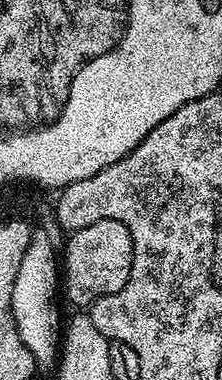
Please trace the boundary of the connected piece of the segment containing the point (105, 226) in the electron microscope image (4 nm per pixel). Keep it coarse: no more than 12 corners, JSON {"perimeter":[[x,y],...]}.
{"perimeter":[[118,220],[73,230],[62,294],[88,308],[130,280],[134,244]]}

